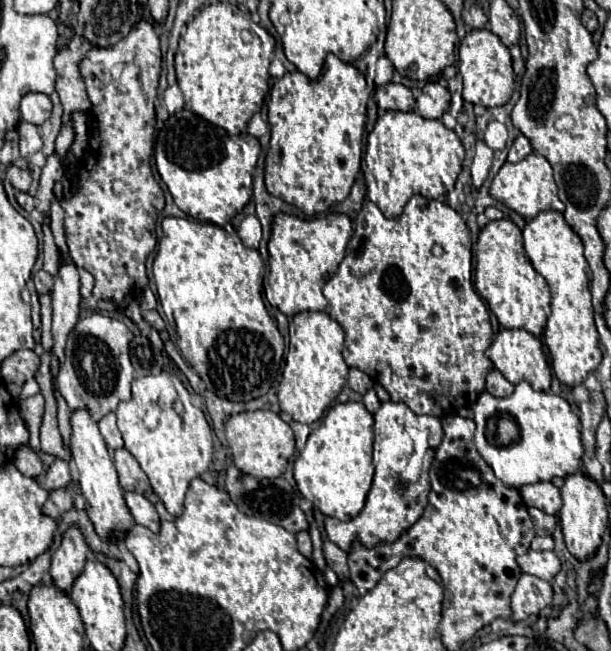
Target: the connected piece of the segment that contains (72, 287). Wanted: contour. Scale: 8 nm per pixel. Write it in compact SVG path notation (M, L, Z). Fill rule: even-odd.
M72 263L60 267L56 283L52 287L52 353L62 363L66 347L66 337L74 329L80 313L80 277Z

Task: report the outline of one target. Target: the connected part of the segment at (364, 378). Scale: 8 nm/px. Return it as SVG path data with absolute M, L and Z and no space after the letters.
M350 369L350 377L348 377L348 387L356 393L366 393L368 389L374 387L374 381L360 369Z

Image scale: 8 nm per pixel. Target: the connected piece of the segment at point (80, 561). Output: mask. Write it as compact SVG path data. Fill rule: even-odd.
M70 527L64 533L62 543L56 549L56 553L52 557L52 565L50 565L50 577L60 591L68 591L72 587L74 579L82 573L88 551L90 549L88 549L80 529Z

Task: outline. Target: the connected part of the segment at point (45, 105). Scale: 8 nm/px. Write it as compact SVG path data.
M28 93L20 101L20 115L32 125L42 125L52 111L52 103L44 93Z

